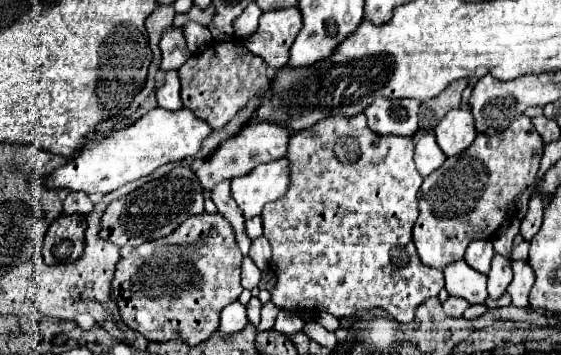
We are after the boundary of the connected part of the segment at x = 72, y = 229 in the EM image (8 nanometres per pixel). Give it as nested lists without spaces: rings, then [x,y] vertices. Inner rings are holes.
[[[85,215],[57,217],[45,235],[45,243],[41,249],[43,261],[47,265],[77,261],[83,255],[85,229],[87,229]]]

